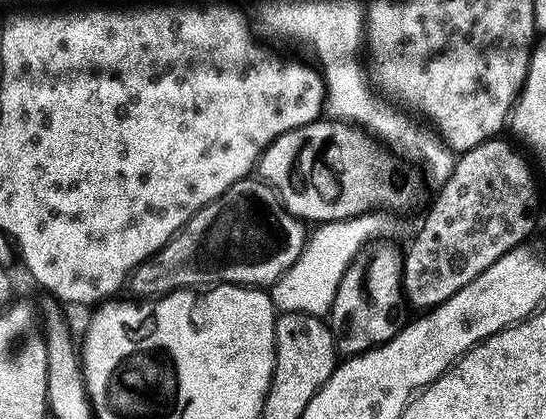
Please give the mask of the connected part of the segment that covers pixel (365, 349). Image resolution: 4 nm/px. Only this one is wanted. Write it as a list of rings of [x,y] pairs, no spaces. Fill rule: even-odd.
[[[383,239],[373,242],[356,257],[345,282],[339,287],[332,311],[327,314],[327,324],[342,358],[358,357],[391,343],[403,328],[401,305],[403,309],[405,259],[402,250],[392,249],[386,243]]]

